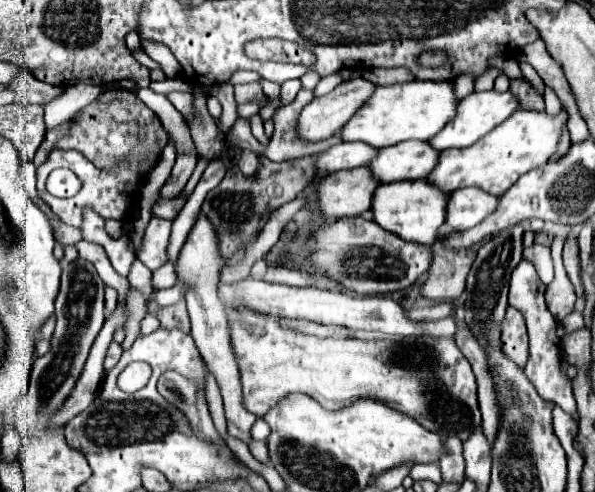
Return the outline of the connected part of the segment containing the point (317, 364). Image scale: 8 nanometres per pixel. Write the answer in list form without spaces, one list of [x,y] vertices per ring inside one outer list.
[[[236,311],[230,323],[230,335],[242,375],[244,405],[256,417],[264,417],[278,401],[282,401],[290,393],[304,393],[308,397],[314,397],[324,409],[330,411],[344,409],[358,399],[376,399],[408,413],[422,427],[438,431],[438,435],[442,437],[458,437],[460,441],[466,441],[482,425],[476,399],[476,379],[470,363],[458,351],[454,339],[410,337],[408,351],[406,343],[402,341],[374,343],[374,339],[364,339],[362,343],[362,339],[318,339],[296,331],[286,331],[276,319],[252,311]]]

